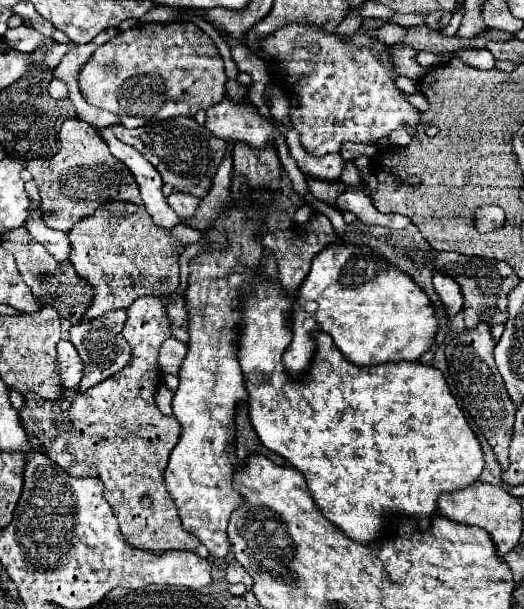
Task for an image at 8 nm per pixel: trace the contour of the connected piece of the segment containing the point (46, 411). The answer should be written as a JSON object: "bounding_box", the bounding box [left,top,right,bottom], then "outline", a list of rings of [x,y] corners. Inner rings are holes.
{"bounding_box":[19,296,199,550],"outline":[[[141,296],[127,308],[123,336],[133,348],[133,360],[117,376],[111,376],[109,380],[85,392],[65,390],[63,400],[71,400],[71,406],[67,410],[61,410],[61,398],[41,400],[41,396],[25,394],[25,404],[19,410],[21,424],[41,440],[41,444],[47,450],[47,456],[55,464],[65,468],[65,472],[69,472],[75,478],[99,478],[103,482],[103,496],[109,502],[127,544],[133,544],[143,550],[195,550],[199,546],[199,540],[181,526],[175,500],[169,496],[165,488],[165,468],[169,454],[181,436],[181,424],[173,416],[163,416],[153,400],[161,382],[157,354],[161,344],[173,336],[169,328],[167,310],[159,296]]]}

